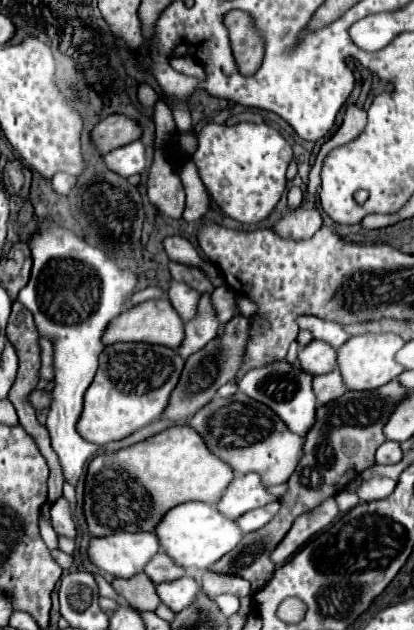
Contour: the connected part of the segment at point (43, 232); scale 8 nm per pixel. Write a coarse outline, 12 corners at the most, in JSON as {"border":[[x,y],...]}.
{"border":[[44,219],[18,301],[54,345],[46,429],[76,483],[102,333],[136,275]]}

